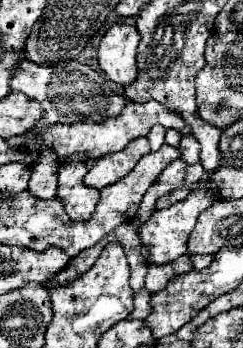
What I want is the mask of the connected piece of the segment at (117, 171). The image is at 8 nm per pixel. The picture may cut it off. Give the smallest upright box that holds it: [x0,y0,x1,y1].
[84,137,150,189]

